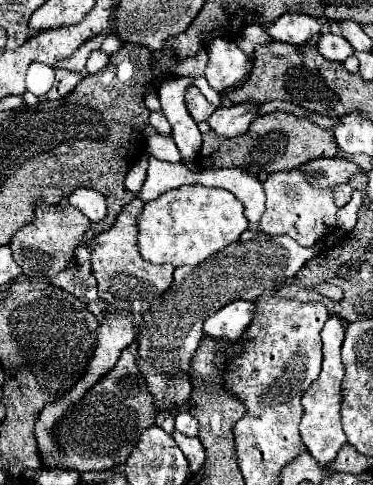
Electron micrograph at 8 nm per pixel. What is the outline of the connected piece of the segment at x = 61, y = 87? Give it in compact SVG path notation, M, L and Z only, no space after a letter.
M55 69L55 83L53 83L51 91L45 95L45 99L61 99L61 97L65 97L67 93L71 93L71 89L81 79L83 79L83 75L79 75L79 73L71 73L67 69Z

